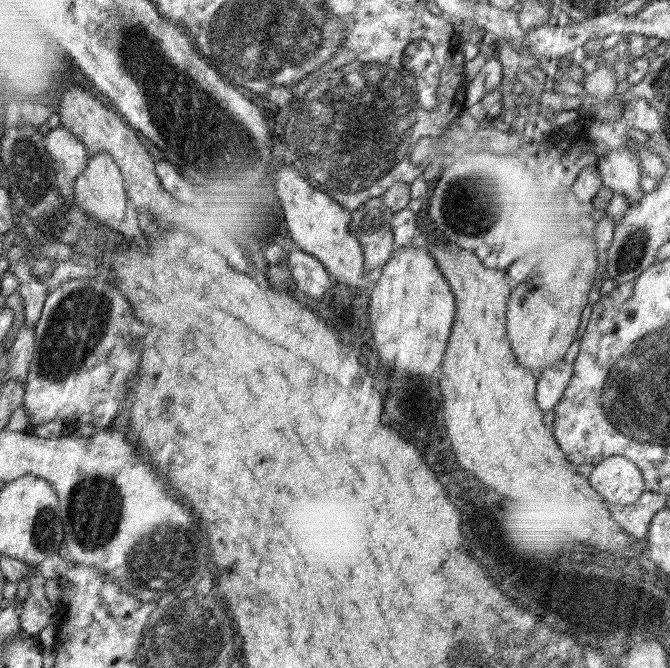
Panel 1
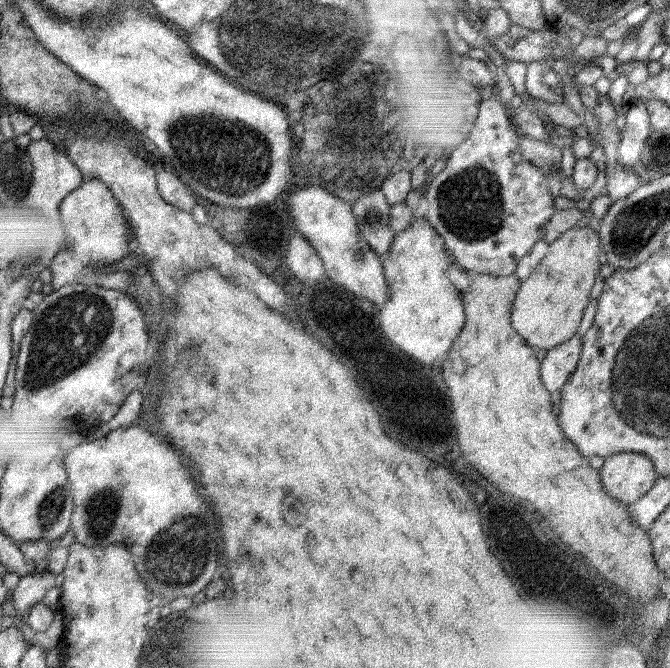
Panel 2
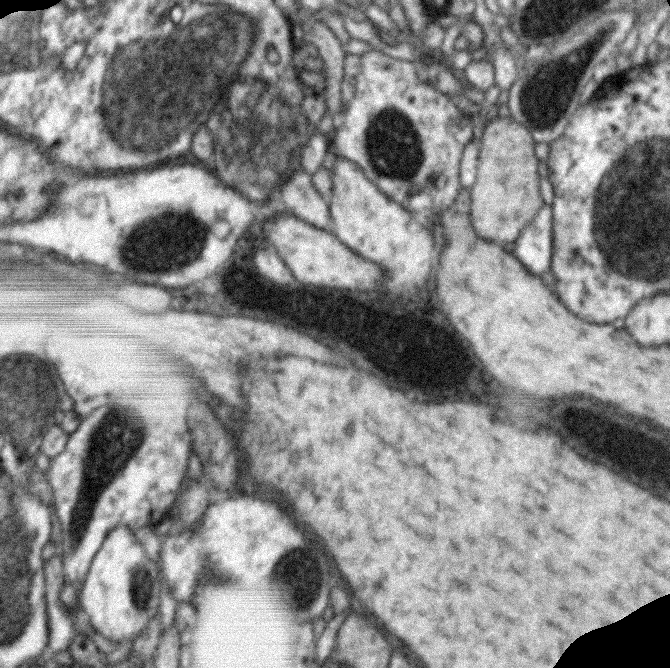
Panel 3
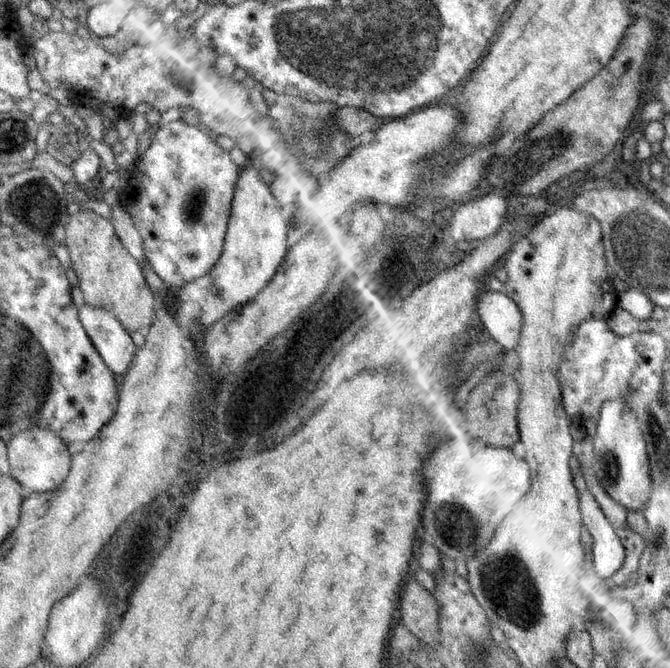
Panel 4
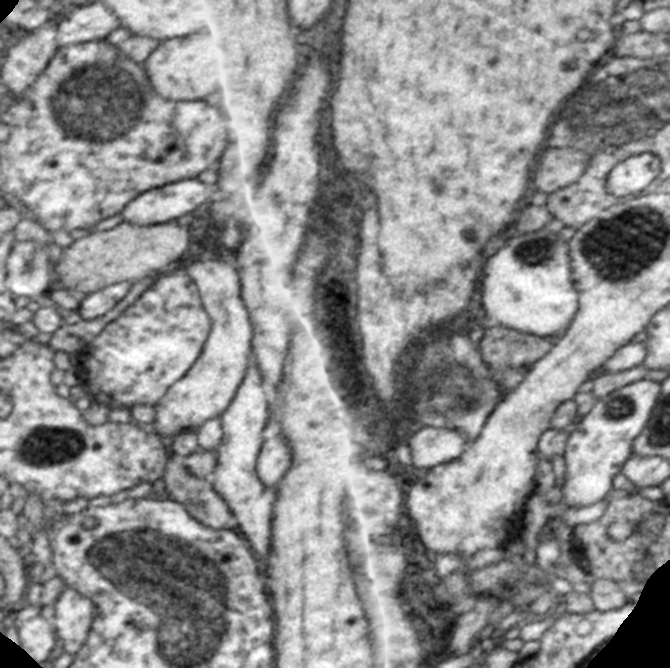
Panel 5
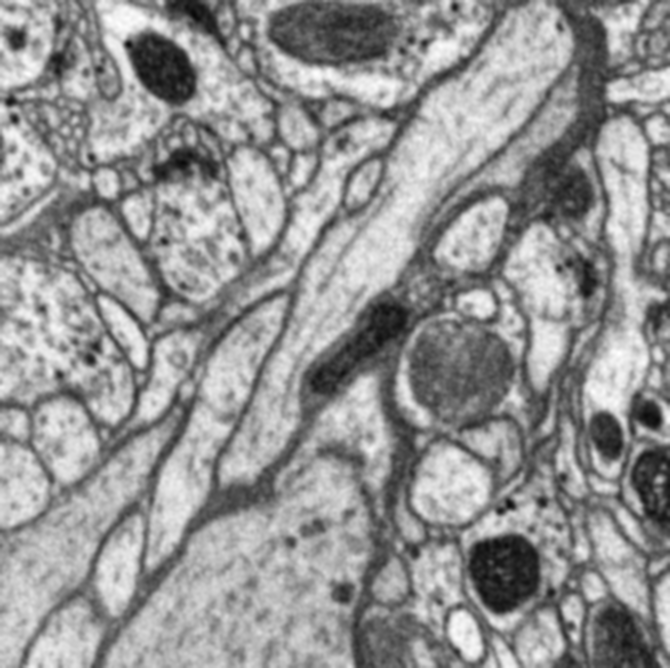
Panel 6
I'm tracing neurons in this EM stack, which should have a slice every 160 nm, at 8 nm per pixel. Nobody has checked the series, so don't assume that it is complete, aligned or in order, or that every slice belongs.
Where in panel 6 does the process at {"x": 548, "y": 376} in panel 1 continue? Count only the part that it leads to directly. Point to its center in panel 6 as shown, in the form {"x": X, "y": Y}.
{"x": 127, "y": 333}

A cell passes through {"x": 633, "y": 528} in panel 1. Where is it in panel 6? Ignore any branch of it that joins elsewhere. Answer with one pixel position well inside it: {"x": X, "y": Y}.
{"x": 10, "y": 421}

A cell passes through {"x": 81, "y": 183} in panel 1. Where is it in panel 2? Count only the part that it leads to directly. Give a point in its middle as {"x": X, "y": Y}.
{"x": 96, "y": 231}

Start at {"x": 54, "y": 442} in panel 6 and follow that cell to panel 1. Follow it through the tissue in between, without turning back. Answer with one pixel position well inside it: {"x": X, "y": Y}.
{"x": 616, "y": 479}

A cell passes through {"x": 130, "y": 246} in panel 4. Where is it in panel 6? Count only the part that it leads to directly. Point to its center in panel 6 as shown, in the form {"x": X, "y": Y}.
{"x": 136, "y": 209}

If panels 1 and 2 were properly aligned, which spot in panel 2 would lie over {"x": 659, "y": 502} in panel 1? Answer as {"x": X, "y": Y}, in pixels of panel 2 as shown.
{"x": 667, "y": 505}

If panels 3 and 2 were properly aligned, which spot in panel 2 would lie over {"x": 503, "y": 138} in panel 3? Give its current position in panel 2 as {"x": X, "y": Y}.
{"x": 575, "y": 242}

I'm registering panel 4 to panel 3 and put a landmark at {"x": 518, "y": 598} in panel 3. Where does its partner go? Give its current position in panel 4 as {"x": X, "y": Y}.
{"x": 289, "y": 643}

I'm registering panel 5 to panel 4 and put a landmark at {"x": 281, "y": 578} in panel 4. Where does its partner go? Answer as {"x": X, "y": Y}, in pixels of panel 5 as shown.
{"x": 447, "y": 101}

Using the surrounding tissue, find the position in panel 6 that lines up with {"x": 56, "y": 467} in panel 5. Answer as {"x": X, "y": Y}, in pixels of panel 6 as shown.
{"x": 186, "y": 66}

